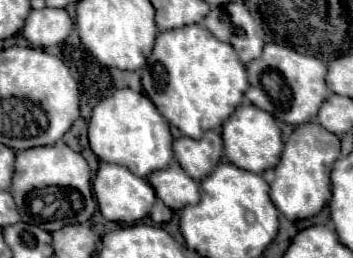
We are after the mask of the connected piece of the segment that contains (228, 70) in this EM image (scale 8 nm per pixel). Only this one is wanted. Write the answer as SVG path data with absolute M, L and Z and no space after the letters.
M185 25L181 29L171 29L171 31L161 31L155 39L153 53L149 57L149 65L161 63L165 67L163 77L141 77L143 89L147 97L155 103L157 111L171 123L175 125L183 135L191 139L201 139L201 135L209 129L217 129L223 125L223 121L235 111L235 107L241 103L243 93L247 91L247 71L245 65L241 63L237 51L233 49L231 43L223 43L217 37L213 37L205 27L201 25Z

